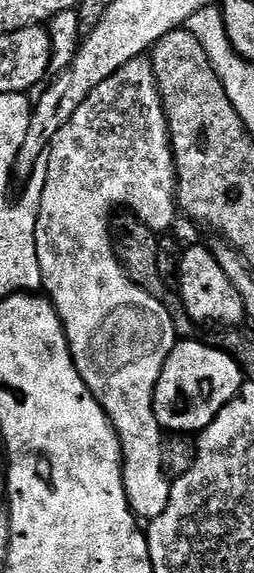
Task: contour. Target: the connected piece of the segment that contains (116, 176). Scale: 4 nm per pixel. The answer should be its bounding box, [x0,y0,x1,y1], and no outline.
[36,57,177,520]

